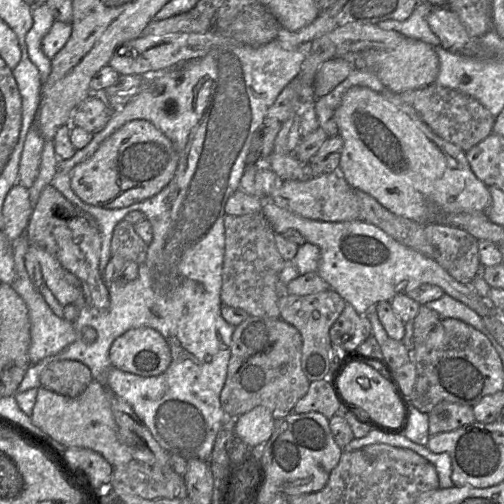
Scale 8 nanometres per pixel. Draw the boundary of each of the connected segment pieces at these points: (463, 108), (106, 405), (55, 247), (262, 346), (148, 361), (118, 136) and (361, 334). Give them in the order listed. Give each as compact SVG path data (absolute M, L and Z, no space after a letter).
M432 83L416 90L392 92L384 89L381 93L394 103L411 105L435 134L465 152L493 132L496 118L478 100L459 90Z
M92 380L77 397L58 394L43 386L38 388L36 402L30 416L33 425L65 447L82 447L100 453L113 467L129 463L133 457L120 441L109 401L109 389Z
M51 184L40 193L25 230L30 245L53 255L64 269L74 274L82 283L85 303L99 310L110 305L108 288L100 272L101 233L95 219L77 205L67 200Z
M249 316L236 326L227 377L220 394L221 406L228 417L237 418L257 406L269 408L274 417L292 413L311 383L302 370L301 358L301 334L281 318Z
M133 328L119 336L109 350L112 366L144 377L164 373L171 363L171 349L157 330Z
M132 120L105 139L96 152L76 165L70 186L85 204L114 210L128 207L158 194L174 177L178 154L172 142L153 124Z
M347 303L330 328L329 335L333 344L345 350L356 349L372 335L371 322L366 315L360 315L350 303Z

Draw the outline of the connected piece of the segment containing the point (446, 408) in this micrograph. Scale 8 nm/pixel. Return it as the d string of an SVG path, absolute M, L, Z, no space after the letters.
M452 402L438 403L428 415L430 436L450 432L476 421L472 406Z

